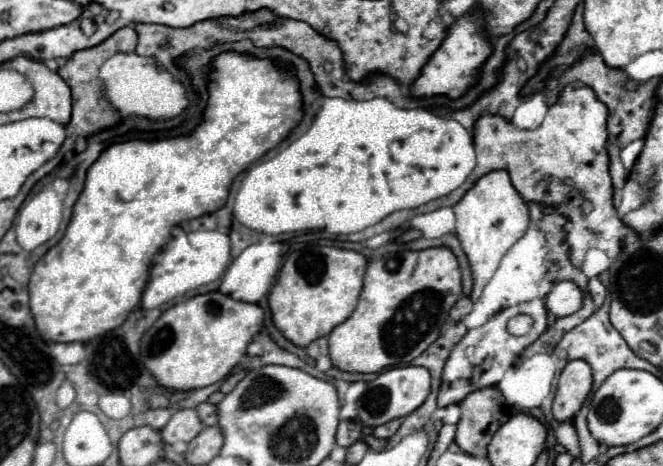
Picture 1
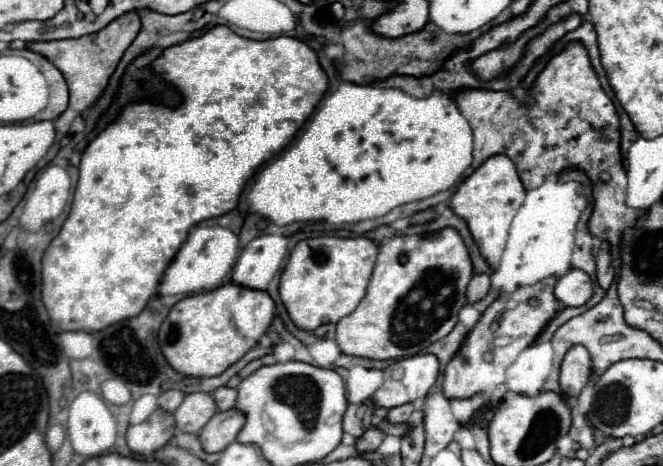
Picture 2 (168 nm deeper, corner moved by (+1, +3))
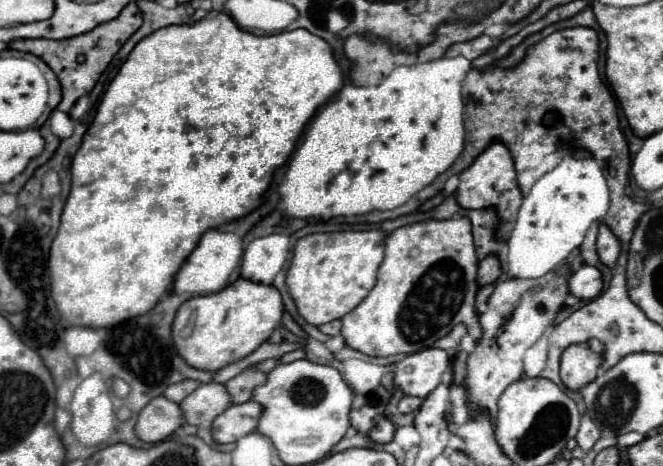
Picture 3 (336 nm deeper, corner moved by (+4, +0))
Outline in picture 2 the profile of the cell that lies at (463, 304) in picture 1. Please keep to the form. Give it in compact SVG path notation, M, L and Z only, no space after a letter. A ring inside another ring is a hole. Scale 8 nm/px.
M487 274L473 276L471 282L469 282L469 286L467 286L467 302L469 304L479 302L487 292L489 292L489 276Z

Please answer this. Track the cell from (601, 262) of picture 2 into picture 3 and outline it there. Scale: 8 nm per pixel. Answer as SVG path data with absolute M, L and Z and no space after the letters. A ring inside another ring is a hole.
M600 223L600 233L598 233L598 255L600 261L614 267L618 255L620 255L620 241L618 237L608 229L606 223Z

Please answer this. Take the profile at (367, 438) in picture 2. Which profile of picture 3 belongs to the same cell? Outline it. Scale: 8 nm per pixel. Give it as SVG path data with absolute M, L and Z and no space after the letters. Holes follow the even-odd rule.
M382 419L368 435L370 439L374 439L376 443L390 443L394 439L394 433L396 433L396 427L390 419Z

